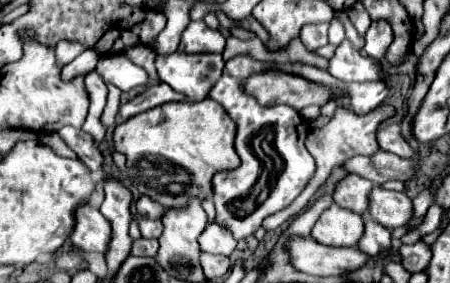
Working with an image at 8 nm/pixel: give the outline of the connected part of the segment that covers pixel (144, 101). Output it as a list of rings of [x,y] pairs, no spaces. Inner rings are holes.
[[[157,82],[157,84],[151,84],[145,92],[141,92],[139,96],[135,96],[133,100],[129,100],[127,104],[119,106],[117,118],[119,120],[127,120],[127,118],[131,118],[131,116],[135,116],[139,112],[151,110],[155,106],[161,106],[161,104],[167,104],[167,102],[175,102],[175,100],[185,100],[185,96],[177,94],[167,84]]]

